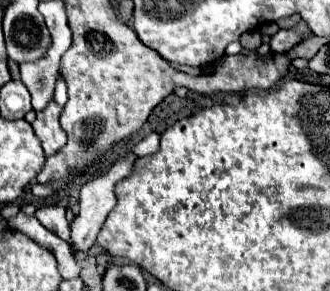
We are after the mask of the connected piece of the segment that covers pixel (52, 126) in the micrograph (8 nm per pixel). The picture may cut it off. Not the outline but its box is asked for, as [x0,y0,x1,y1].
[33,101,67,157]

